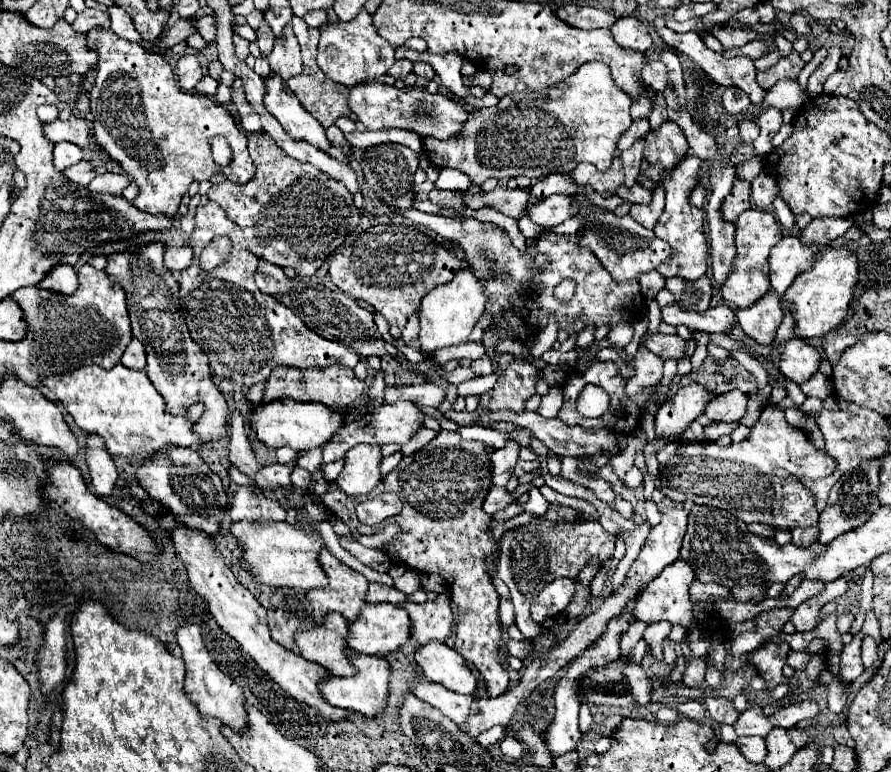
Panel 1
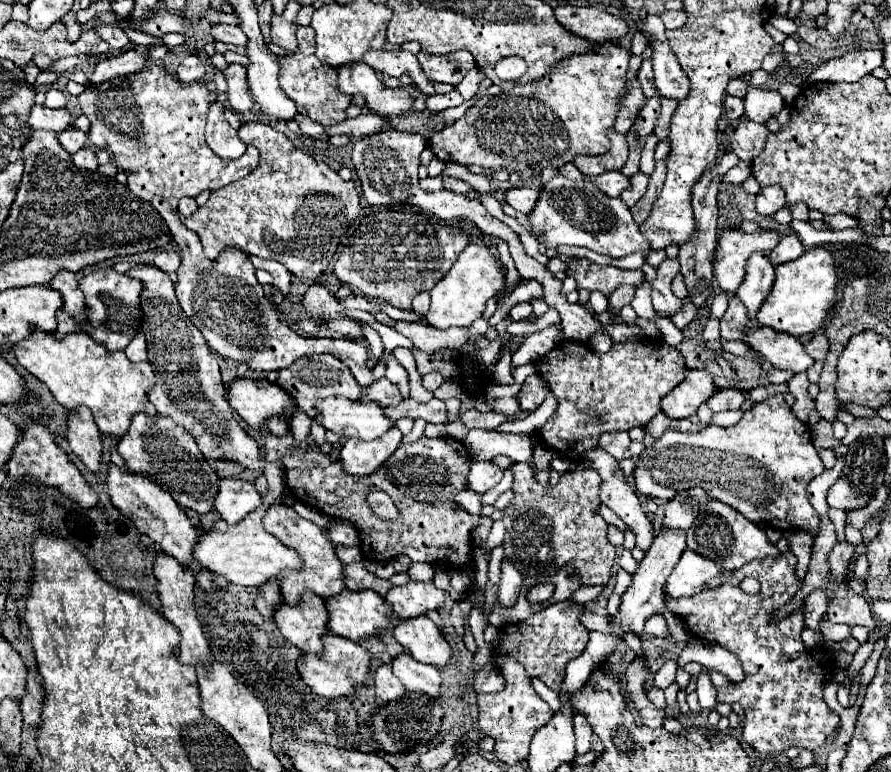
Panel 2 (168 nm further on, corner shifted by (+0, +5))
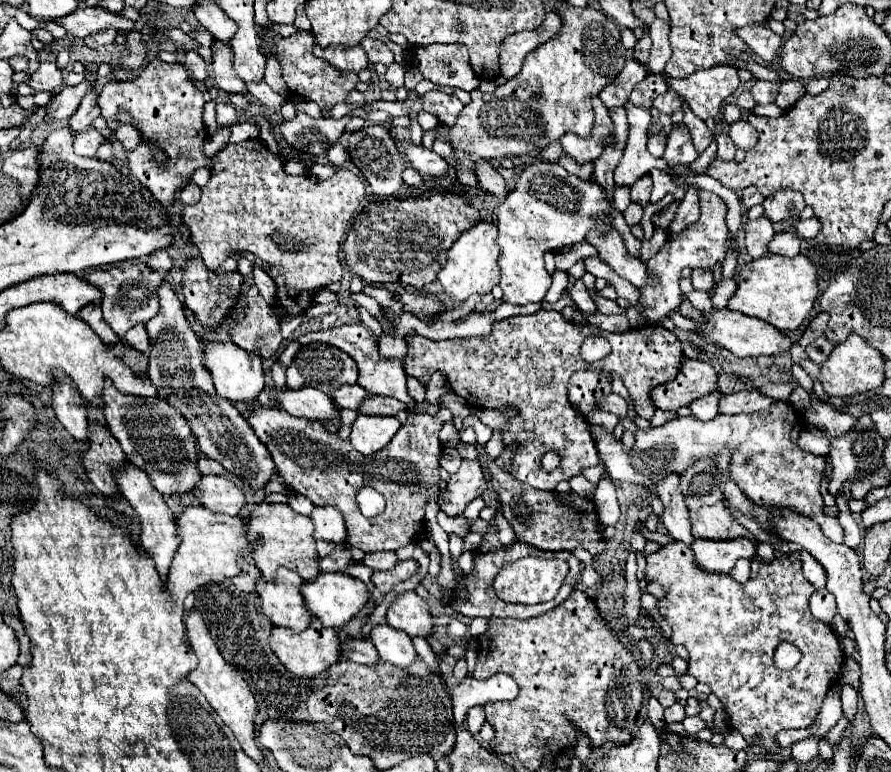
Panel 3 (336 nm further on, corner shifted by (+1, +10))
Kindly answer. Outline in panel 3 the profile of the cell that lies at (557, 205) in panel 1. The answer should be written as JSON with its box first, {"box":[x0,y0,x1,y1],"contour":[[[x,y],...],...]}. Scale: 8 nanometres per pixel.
{"box":[473,161,511,201],"contour":[[[477,161],[473,173],[477,175],[477,179],[483,185],[483,189],[489,191],[489,193],[493,193],[499,201],[503,201],[511,193],[511,187],[507,185],[507,181],[497,173],[497,169],[491,163]]]}

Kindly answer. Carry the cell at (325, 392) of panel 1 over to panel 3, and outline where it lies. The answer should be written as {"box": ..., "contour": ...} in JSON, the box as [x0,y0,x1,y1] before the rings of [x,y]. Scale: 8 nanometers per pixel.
{"box":[287,343,357,393],"contour":[[[311,343],[307,347],[301,347],[295,353],[293,363],[287,367],[287,385],[289,389],[301,389],[301,387],[315,387],[323,393],[333,393],[343,385],[355,385],[357,383],[357,365],[351,357],[347,357],[343,351],[325,345],[325,343]]]}

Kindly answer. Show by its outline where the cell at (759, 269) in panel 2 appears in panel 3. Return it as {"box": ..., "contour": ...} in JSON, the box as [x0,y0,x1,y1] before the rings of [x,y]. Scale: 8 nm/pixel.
{"box":[745,217,775,259],"contour":[[[759,217],[755,221],[747,221],[745,223],[745,247],[747,247],[747,253],[753,259],[761,259],[763,255],[769,253],[769,241],[775,237],[775,229],[773,229],[773,223],[767,219],[767,217]]]}

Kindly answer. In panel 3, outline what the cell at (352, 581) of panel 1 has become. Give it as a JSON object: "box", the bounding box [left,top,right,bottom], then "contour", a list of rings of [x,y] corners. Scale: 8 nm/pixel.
{"box":[249,501,321,581],"contour":[[[263,501],[249,515],[249,531],[251,531],[251,539],[261,535],[265,541],[263,547],[259,547],[259,551],[255,551],[253,555],[257,567],[263,571],[265,581],[271,581],[275,577],[277,567],[289,567],[291,571],[299,573],[303,581],[315,581],[319,577],[321,569],[319,569],[319,555],[313,539],[313,521],[307,515],[295,513],[285,503]]]}

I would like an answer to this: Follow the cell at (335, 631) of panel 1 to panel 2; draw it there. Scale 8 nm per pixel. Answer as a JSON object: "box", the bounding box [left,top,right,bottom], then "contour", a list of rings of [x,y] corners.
{"box":[274,592,326,652],"contour":[[[304,592],[296,606],[282,602],[274,612],[274,624],[282,636],[302,652],[322,652],[320,636],[326,632],[326,622],[326,604],[314,592]]]}

